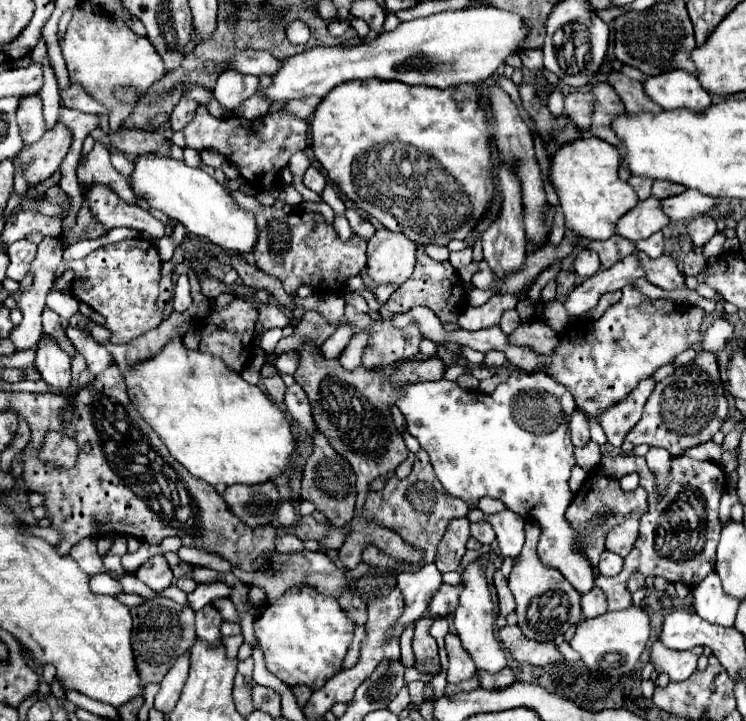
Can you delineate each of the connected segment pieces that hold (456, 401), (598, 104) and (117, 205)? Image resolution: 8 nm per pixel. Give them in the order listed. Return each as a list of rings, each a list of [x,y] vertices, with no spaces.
[[[514,370],[510,378],[492,394],[464,390],[458,386],[458,382],[448,380],[418,382],[406,388],[406,394],[396,402],[396,406],[406,418],[408,432],[418,438],[420,446],[428,452],[434,472],[450,496],[464,500],[470,508],[476,508],[478,500],[484,496],[498,498],[516,514],[534,518],[542,526],[538,542],[540,560],[552,568],[558,568],[582,596],[592,590],[592,566],[576,550],[576,534],[564,520],[564,512],[574,496],[568,488],[570,470],[574,468],[574,446],[570,442],[568,420],[576,410],[576,402],[562,384],[542,372],[530,374],[520,370]]]
[[[596,82],[590,92],[594,94],[590,134],[596,136],[596,138],[600,138],[600,140],[606,140],[612,146],[620,146],[620,140],[616,138],[614,130],[610,128],[610,122],[612,122],[614,114],[624,112],[622,100],[614,92],[614,88],[608,86],[606,82]]]
[[[108,186],[84,188],[84,200],[88,202],[92,216],[106,230],[112,230],[116,226],[126,226],[144,232],[154,240],[160,240],[164,236],[164,224],[160,220],[156,220],[148,210],[140,206],[130,206],[122,202]]]

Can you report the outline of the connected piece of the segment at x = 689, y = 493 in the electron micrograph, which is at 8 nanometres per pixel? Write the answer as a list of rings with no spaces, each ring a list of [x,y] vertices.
[[[626,456],[622,458],[628,472],[640,474],[640,486],[648,492],[648,514],[640,520],[640,534],[632,548],[632,552],[624,558],[623,568],[614,578],[600,576],[596,586],[604,592],[608,610],[624,610],[632,606],[632,594],[627,589],[632,574],[658,574],[670,582],[682,582],[688,586],[696,586],[708,572],[714,570],[716,564],[716,544],[720,540],[720,522],[718,522],[718,506],[724,494],[726,476],[720,465],[710,460],[699,461],[685,456],[674,457],[668,474],[666,494],[658,494],[656,474],[646,466],[644,458]]]

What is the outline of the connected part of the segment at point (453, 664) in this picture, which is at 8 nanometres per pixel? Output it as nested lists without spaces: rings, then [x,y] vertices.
[[[452,632],[446,634],[446,652],[448,652],[448,660],[450,660],[450,666],[448,666],[448,682],[462,682],[462,680],[468,680],[476,668],[474,668],[474,662],[470,660],[468,652],[462,648],[460,644],[460,638]]]

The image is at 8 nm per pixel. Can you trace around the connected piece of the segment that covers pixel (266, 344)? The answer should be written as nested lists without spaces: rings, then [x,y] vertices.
[[[270,328],[264,332],[262,340],[260,340],[260,346],[264,352],[272,352],[276,348],[276,342],[282,338],[282,330],[280,328]]]

